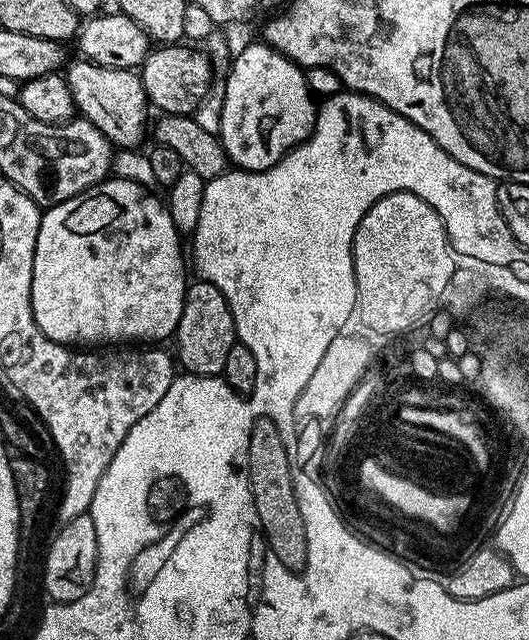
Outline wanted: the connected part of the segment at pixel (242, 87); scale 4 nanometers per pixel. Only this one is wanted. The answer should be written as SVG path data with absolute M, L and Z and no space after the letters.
M262 40L251 42L243 51L234 55L231 68L225 75L225 96L218 136L228 159L241 170L267 170L301 143L306 142L315 127L317 102L307 87L304 67L292 58L278 54Z

